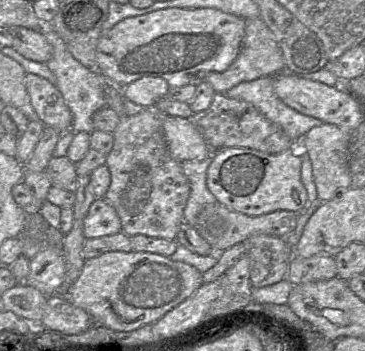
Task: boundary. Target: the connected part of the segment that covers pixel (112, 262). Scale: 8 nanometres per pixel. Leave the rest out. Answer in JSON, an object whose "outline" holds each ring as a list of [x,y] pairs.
{"outline":[[[107,252],[85,261],[79,277],[71,286],[62,288],[56,294],[64,295],[73,305],[87,312],[94,325],[128,332],[153,324],[188,299],[203,284],[203,273],[189,264],[169,257],[148,252]]]}

